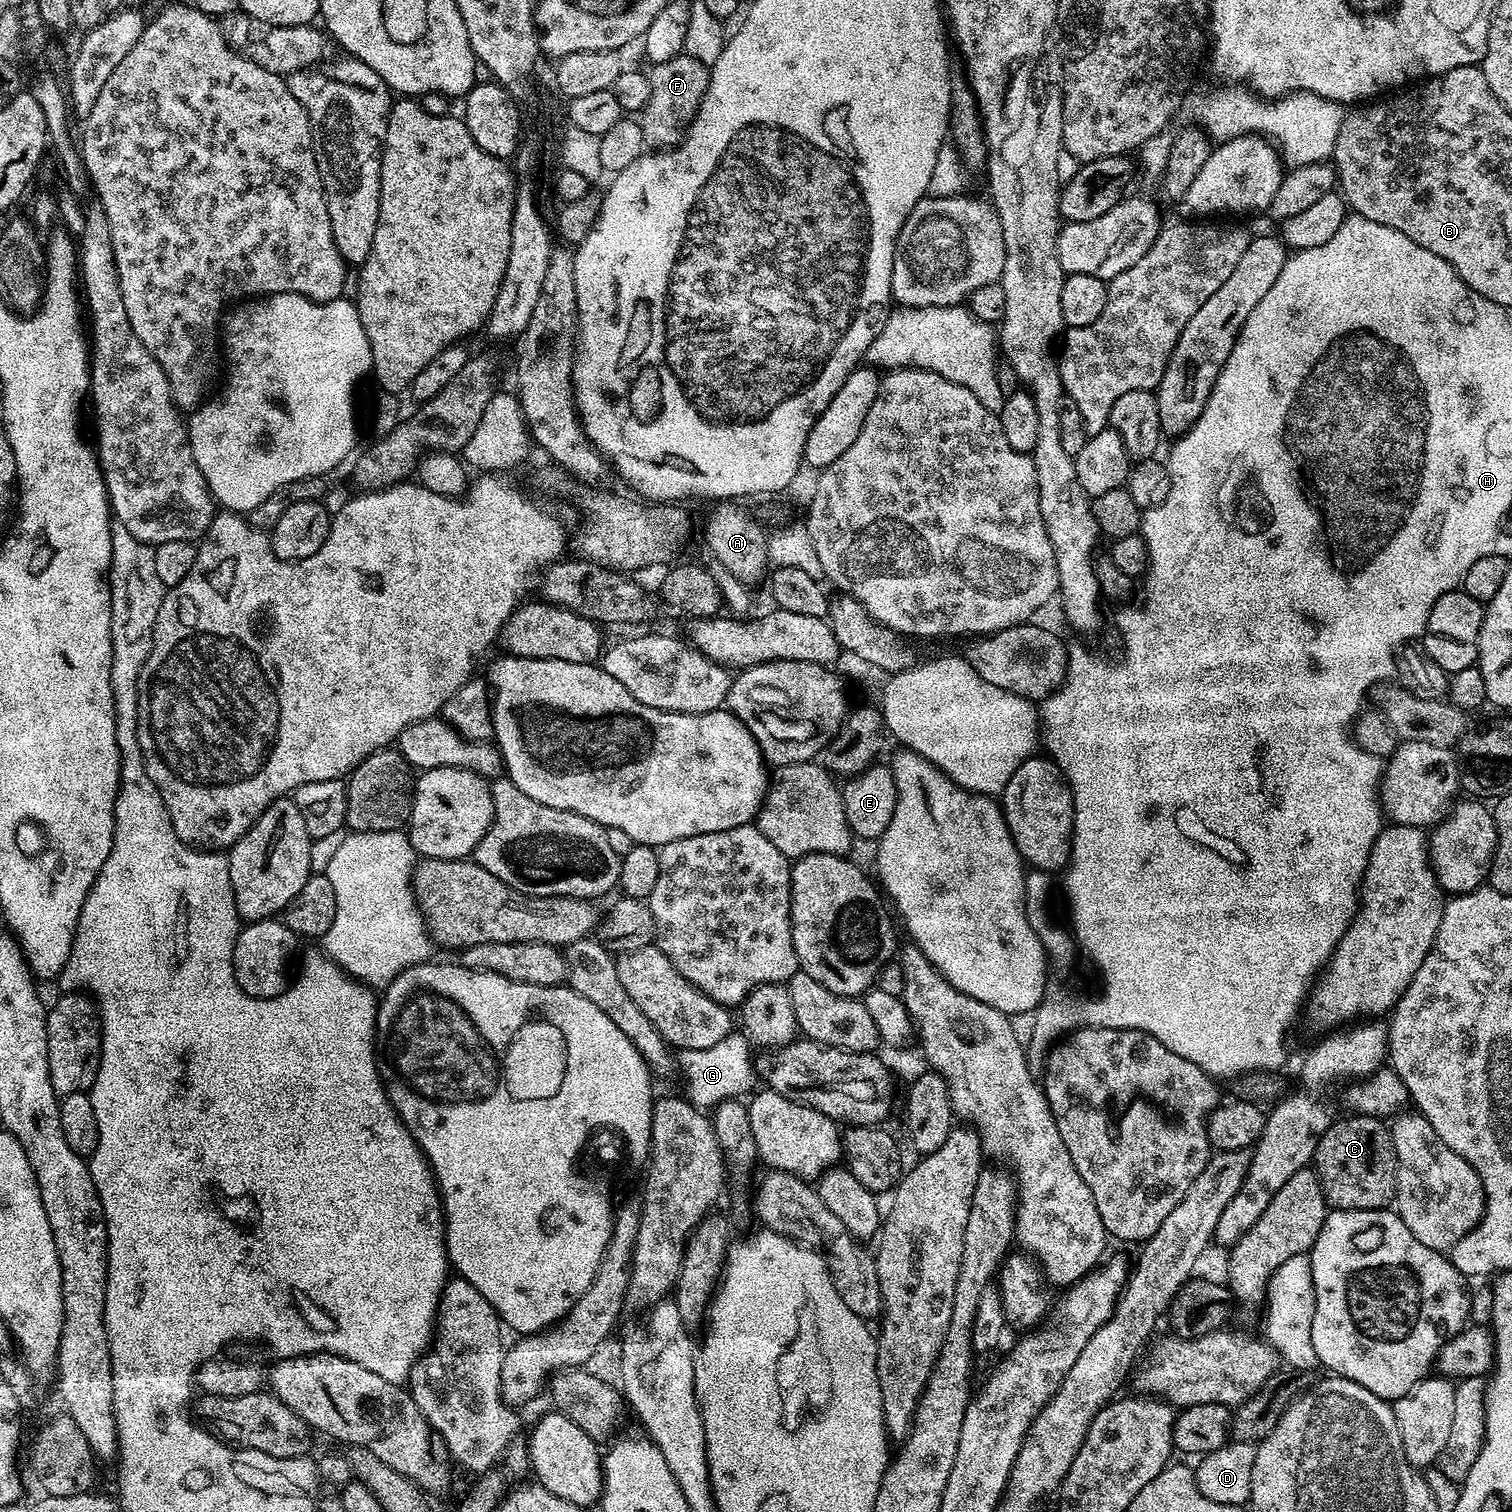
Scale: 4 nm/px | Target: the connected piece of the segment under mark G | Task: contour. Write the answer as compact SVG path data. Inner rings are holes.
M733 1032L714 1046L694 1050L685 1048L677 1055L677 1067L686 1084L686 1098L701 1110L716 1107L723 1100L744 1096L756 1083L754 1058L751 1043L743 1033Z

